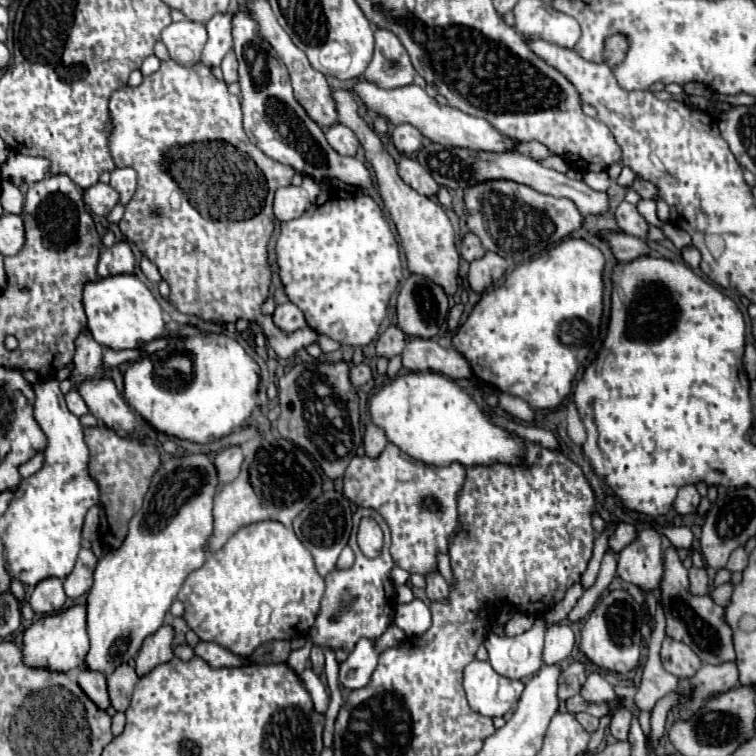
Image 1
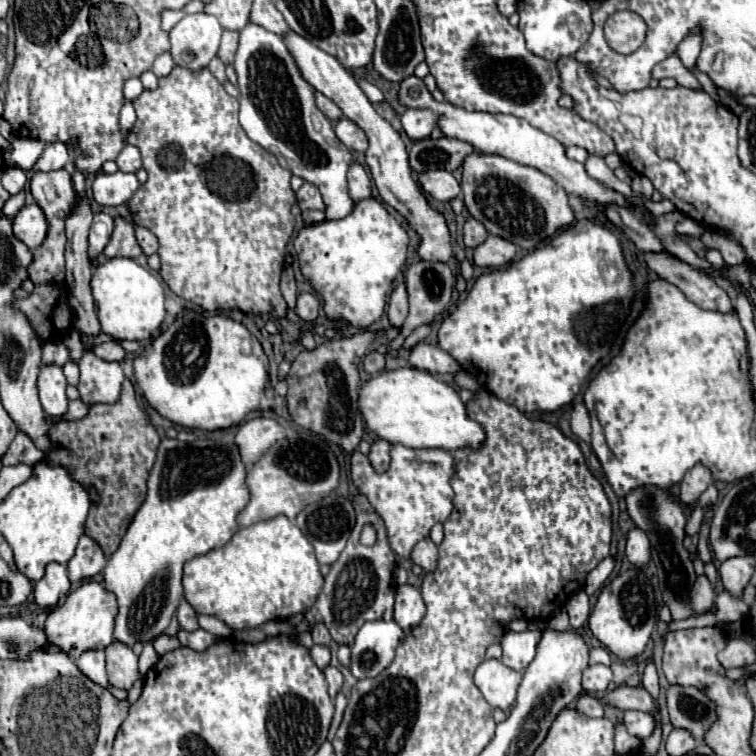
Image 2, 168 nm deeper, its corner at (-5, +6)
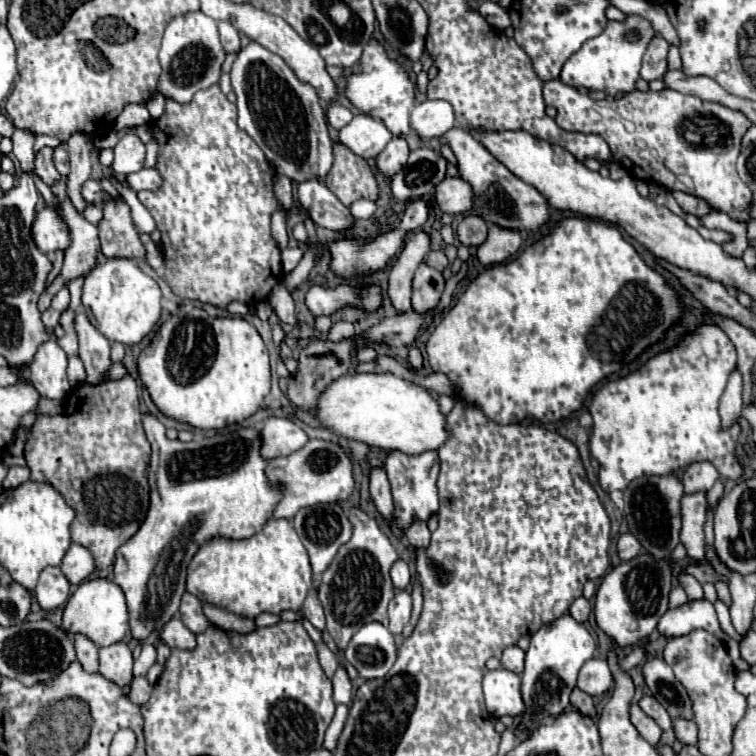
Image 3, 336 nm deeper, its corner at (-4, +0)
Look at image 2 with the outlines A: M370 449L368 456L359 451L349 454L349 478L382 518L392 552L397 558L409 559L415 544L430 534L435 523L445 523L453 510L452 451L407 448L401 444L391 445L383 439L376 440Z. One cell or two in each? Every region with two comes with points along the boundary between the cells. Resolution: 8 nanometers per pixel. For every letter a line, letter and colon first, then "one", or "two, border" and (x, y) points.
A: two, border (392, 445), (389, 451), (388, 468), (384, 471), (377, 472), (370, 465), (368, 456)

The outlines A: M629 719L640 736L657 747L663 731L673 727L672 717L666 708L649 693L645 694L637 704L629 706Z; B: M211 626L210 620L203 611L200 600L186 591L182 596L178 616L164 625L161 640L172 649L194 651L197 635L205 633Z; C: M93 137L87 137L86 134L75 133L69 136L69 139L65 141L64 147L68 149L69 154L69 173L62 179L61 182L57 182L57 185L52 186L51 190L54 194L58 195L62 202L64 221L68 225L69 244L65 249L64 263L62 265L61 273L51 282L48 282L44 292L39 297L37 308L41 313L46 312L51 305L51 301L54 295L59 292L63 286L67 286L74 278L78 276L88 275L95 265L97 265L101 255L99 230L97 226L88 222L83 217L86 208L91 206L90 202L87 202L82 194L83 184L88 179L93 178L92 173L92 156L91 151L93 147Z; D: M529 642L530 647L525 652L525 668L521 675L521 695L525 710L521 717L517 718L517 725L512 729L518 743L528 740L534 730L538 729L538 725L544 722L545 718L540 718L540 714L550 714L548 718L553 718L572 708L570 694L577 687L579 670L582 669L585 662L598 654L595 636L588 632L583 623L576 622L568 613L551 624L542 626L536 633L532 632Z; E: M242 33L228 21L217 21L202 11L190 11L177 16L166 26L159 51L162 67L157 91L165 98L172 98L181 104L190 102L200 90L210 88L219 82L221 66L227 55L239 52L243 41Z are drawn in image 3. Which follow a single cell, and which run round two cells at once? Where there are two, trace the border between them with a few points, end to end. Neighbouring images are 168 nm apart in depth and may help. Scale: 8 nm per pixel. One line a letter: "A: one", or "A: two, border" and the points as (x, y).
A: two, border (638, 703), (637, 705), (663, 730)
B: two, border (178, 615), (179, 619), (196, 635)
C: two, border (65, 179), (66, 197), (71, 205), (82, 215)
D: one
E: two, border (217, 21), (219, 42), (221, 48), (227, 54)

